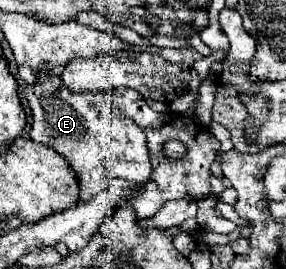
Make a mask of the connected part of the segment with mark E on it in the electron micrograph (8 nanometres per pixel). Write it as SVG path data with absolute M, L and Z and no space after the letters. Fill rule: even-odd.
M47 75L37 85L25 89L25 97L33 113L33 125L29 131L31 139L43 141L51 149L55 149L59 155L63 155L69 163L69 169L75 173L75 179L79 183L79 201L75 205L89 203L99 191L103 191L109 185L109 179L125 179L131 185L145 185L149 181L151 161L149 161L149 153L145 145L145 133L127 117L113 113L109 105L109 93L75 93L73 95L69 93L69 89L65 89L63 81L57 75Z

